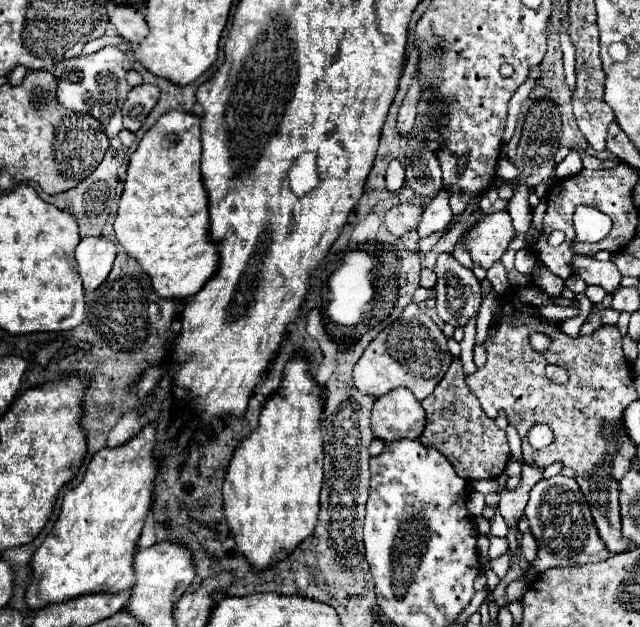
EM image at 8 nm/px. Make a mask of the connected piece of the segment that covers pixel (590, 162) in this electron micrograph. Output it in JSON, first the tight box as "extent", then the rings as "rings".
{"extent":[576,149,616,169],"rings":[[[576,149],[576,151],[580,153],[582,163],[584,163],[584,167],[586,167],[586,169],[610,169],[610,167],[614,167],[614,165],[616,165],[616,161],[600,161],[598,157],[588,155],[584,149]]]}

